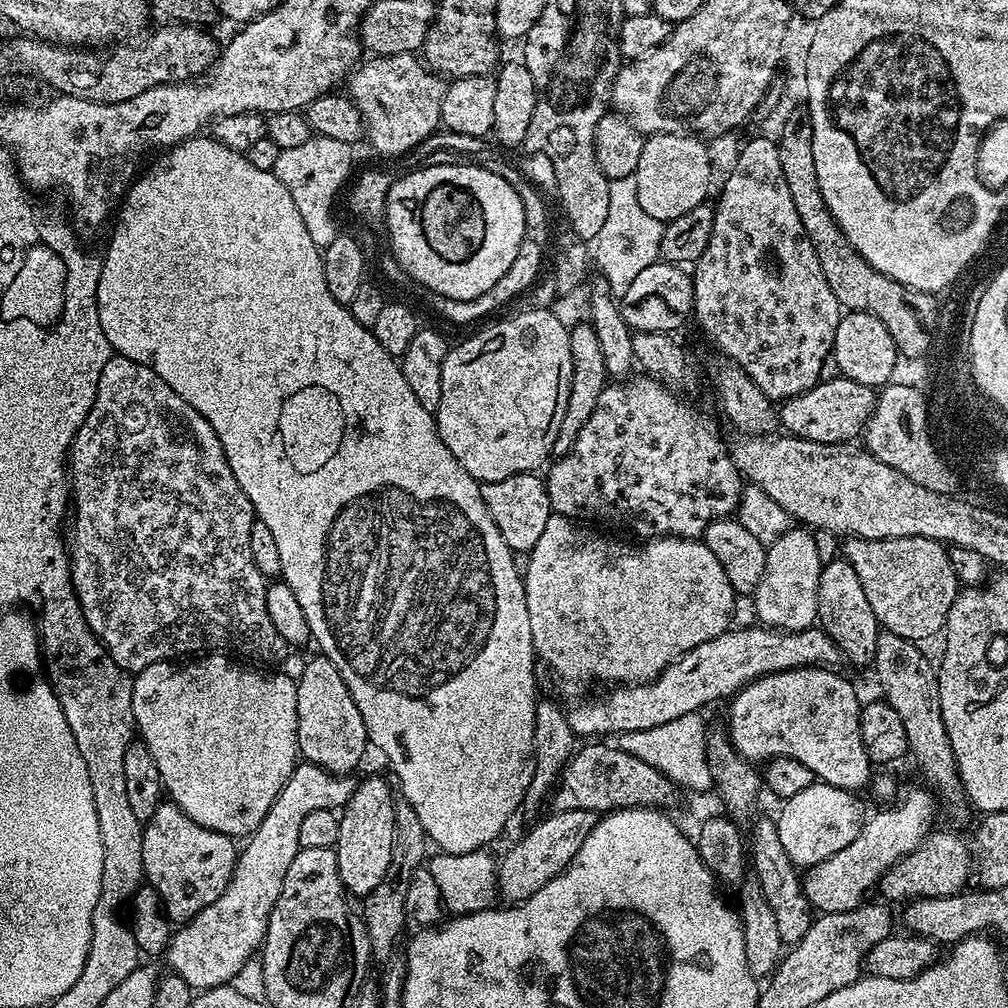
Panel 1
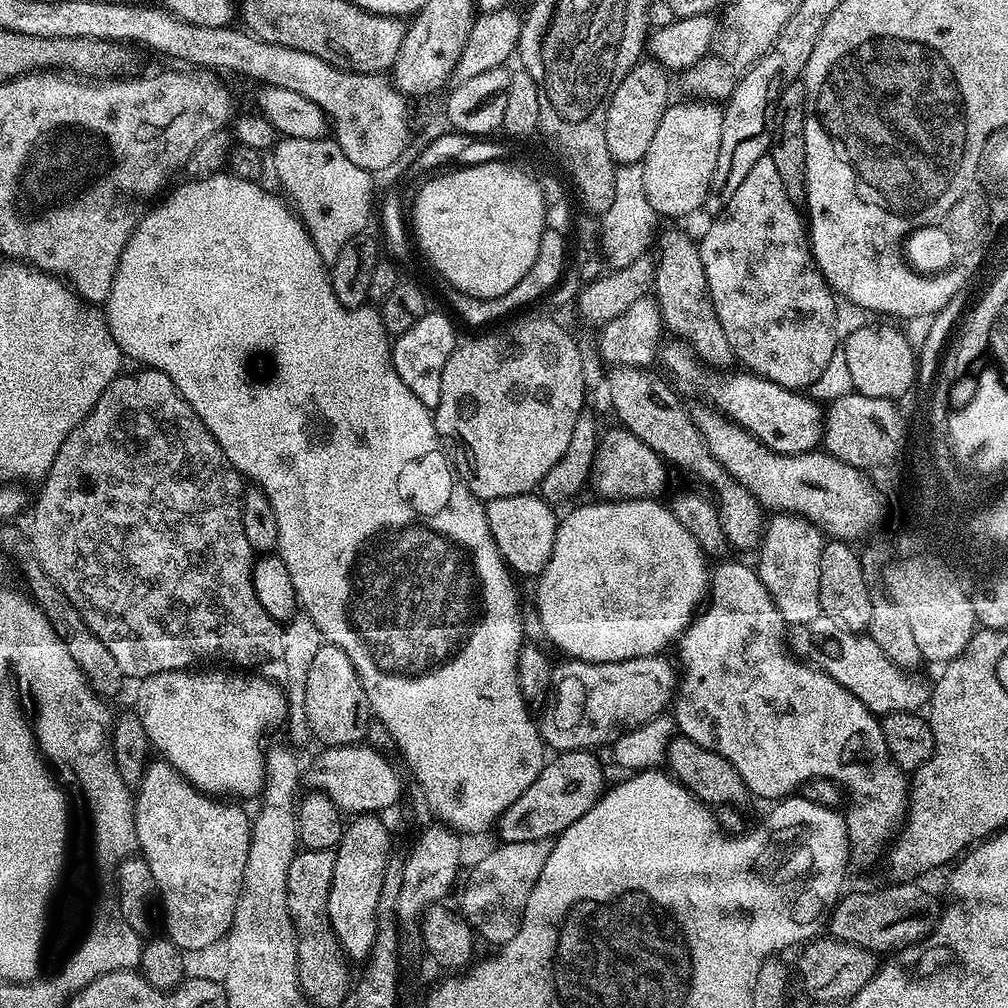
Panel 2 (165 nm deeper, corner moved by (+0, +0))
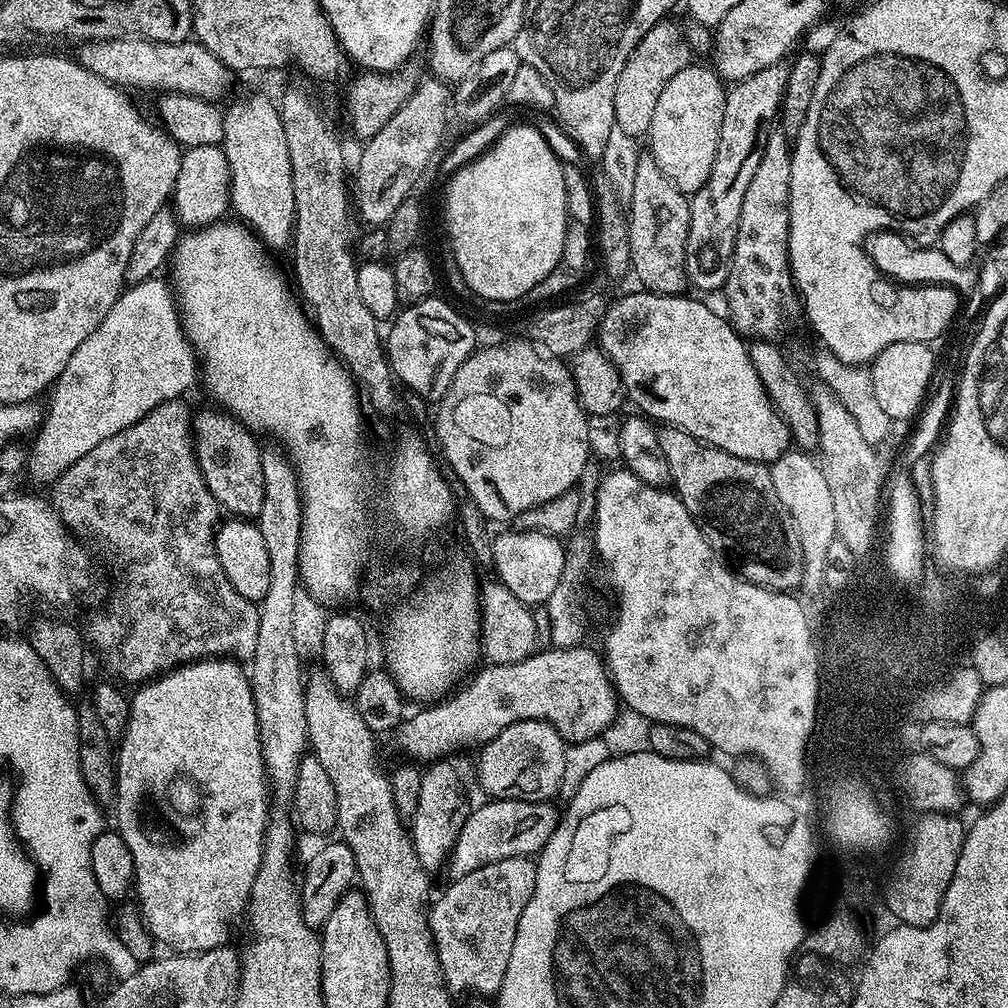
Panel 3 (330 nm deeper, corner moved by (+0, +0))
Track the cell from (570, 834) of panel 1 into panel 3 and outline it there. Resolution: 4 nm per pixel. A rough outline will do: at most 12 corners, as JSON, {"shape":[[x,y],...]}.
{"shape":[[536,860],[452,880],[428,914],[448,991],[495,997]]}

